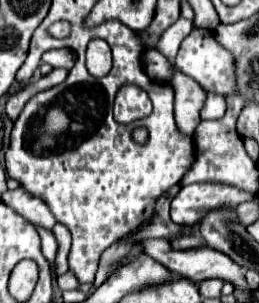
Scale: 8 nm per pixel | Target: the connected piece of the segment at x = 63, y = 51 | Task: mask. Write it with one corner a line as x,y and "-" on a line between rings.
60,48
60,50
48,50
42,56
42,62
50,64
52,68
72,68
74,66
74,54
68,48

